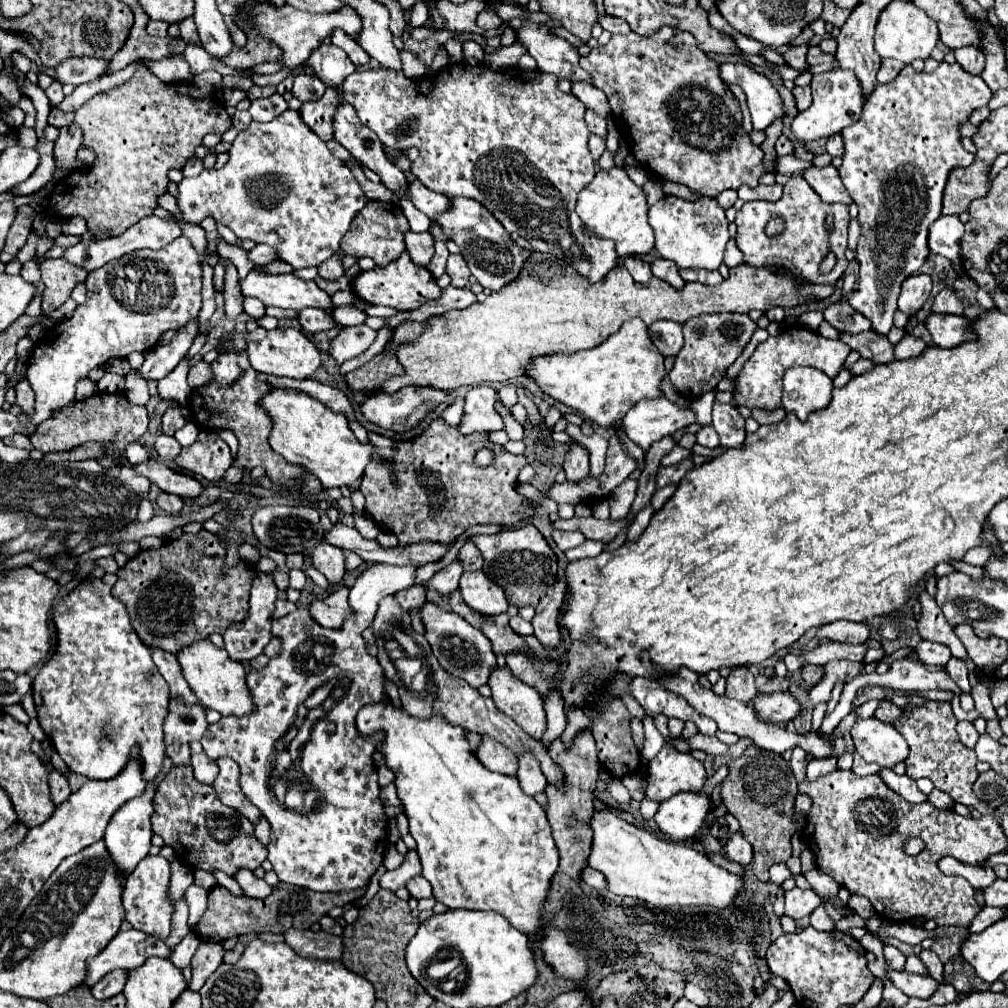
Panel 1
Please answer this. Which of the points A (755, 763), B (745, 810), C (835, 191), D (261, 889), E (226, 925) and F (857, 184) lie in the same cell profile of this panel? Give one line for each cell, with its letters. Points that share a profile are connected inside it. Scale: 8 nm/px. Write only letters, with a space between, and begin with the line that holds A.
A B
C
D
E
F

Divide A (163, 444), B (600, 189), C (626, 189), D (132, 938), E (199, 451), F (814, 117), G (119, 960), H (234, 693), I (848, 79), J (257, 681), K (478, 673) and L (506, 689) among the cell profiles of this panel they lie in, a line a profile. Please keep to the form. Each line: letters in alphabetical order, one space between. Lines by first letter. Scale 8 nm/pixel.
A
B C
D G
E
F I
H
J
K
L

